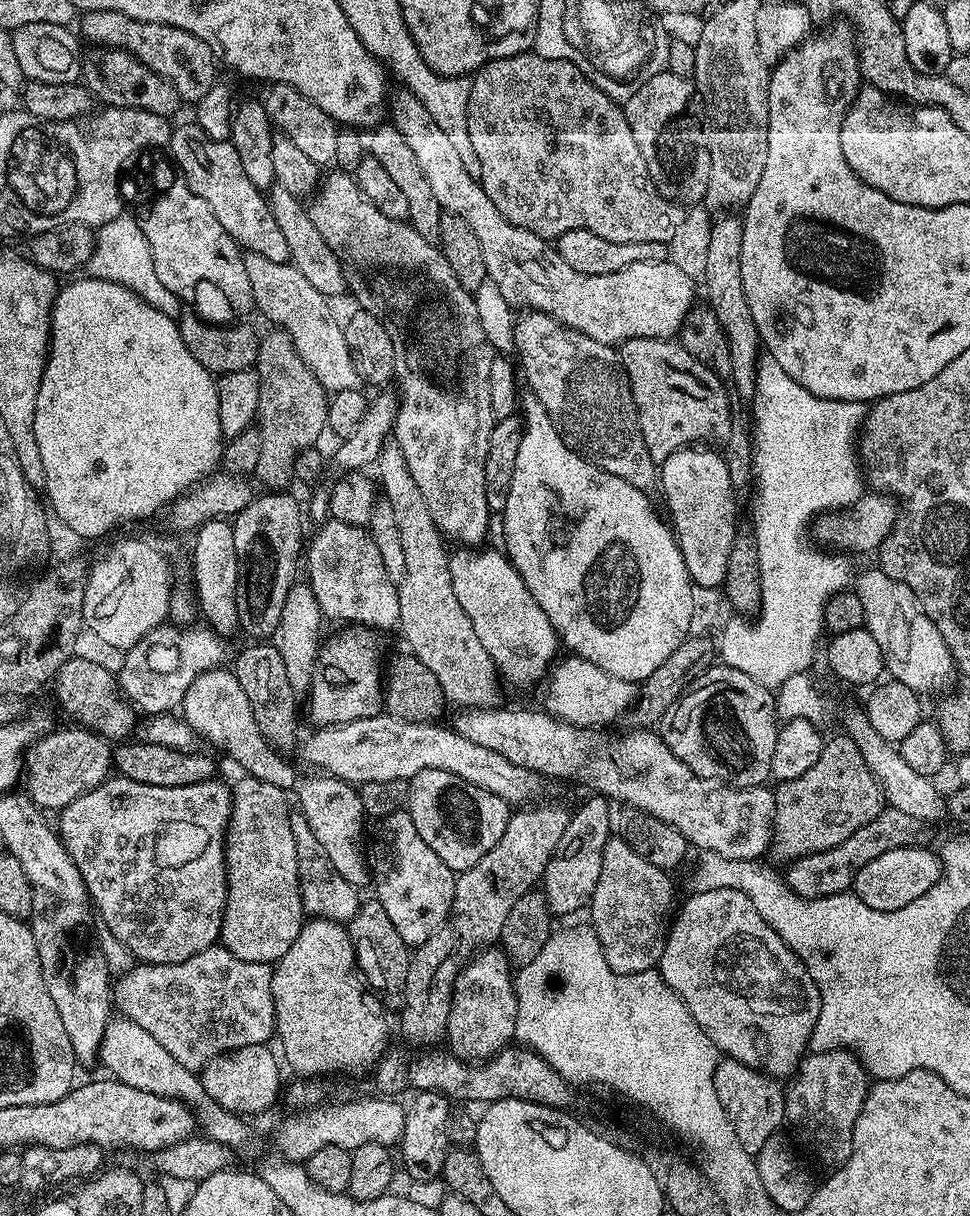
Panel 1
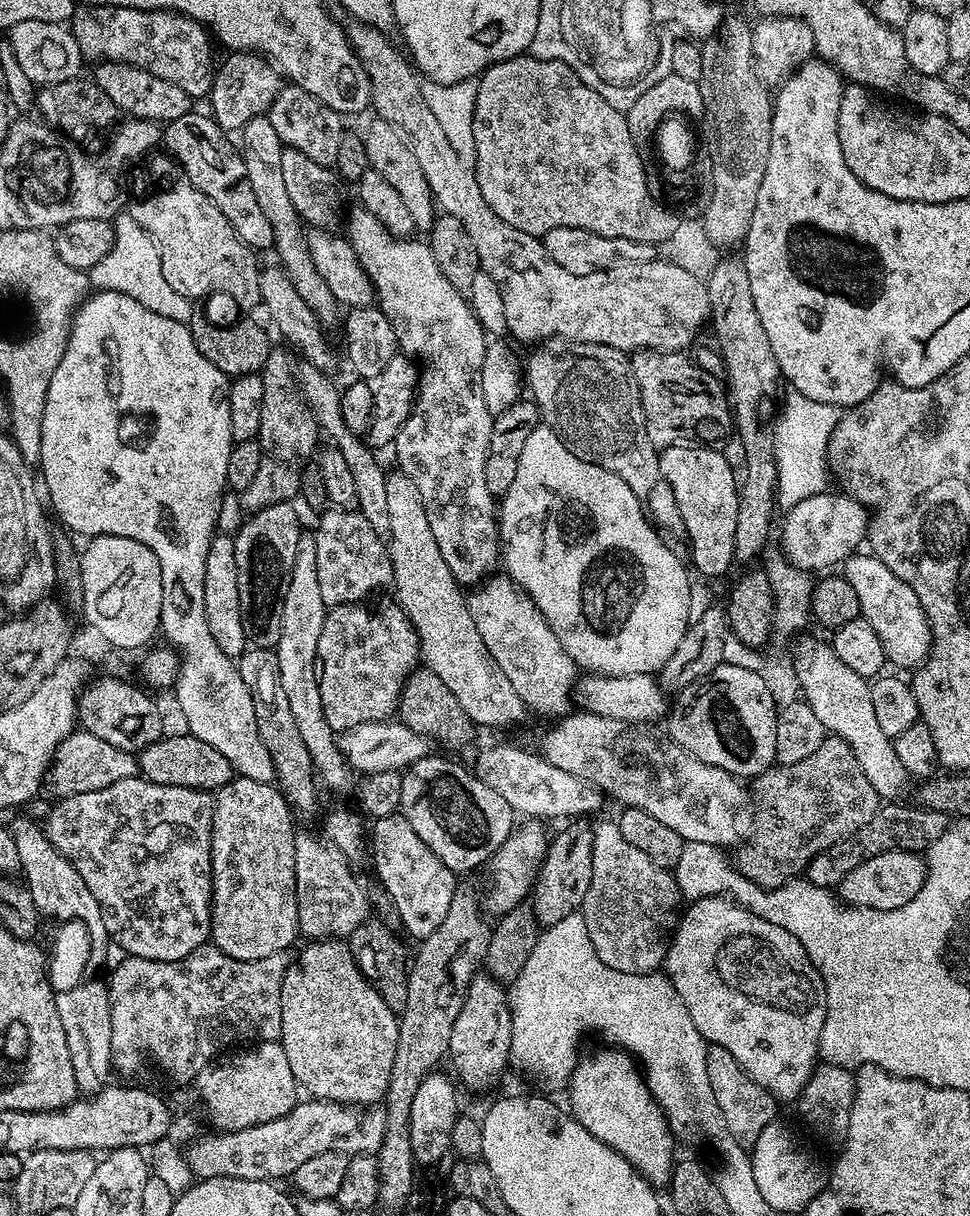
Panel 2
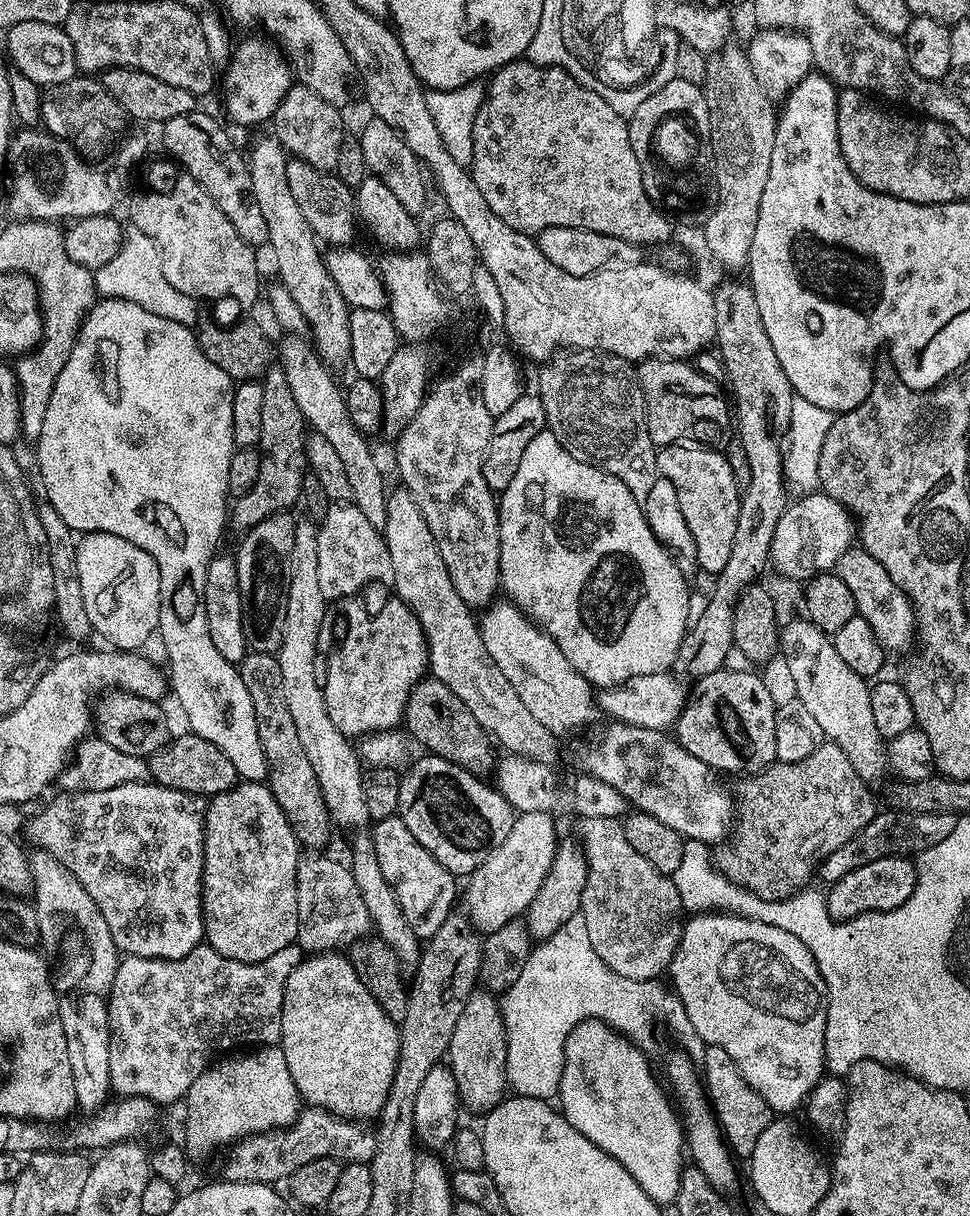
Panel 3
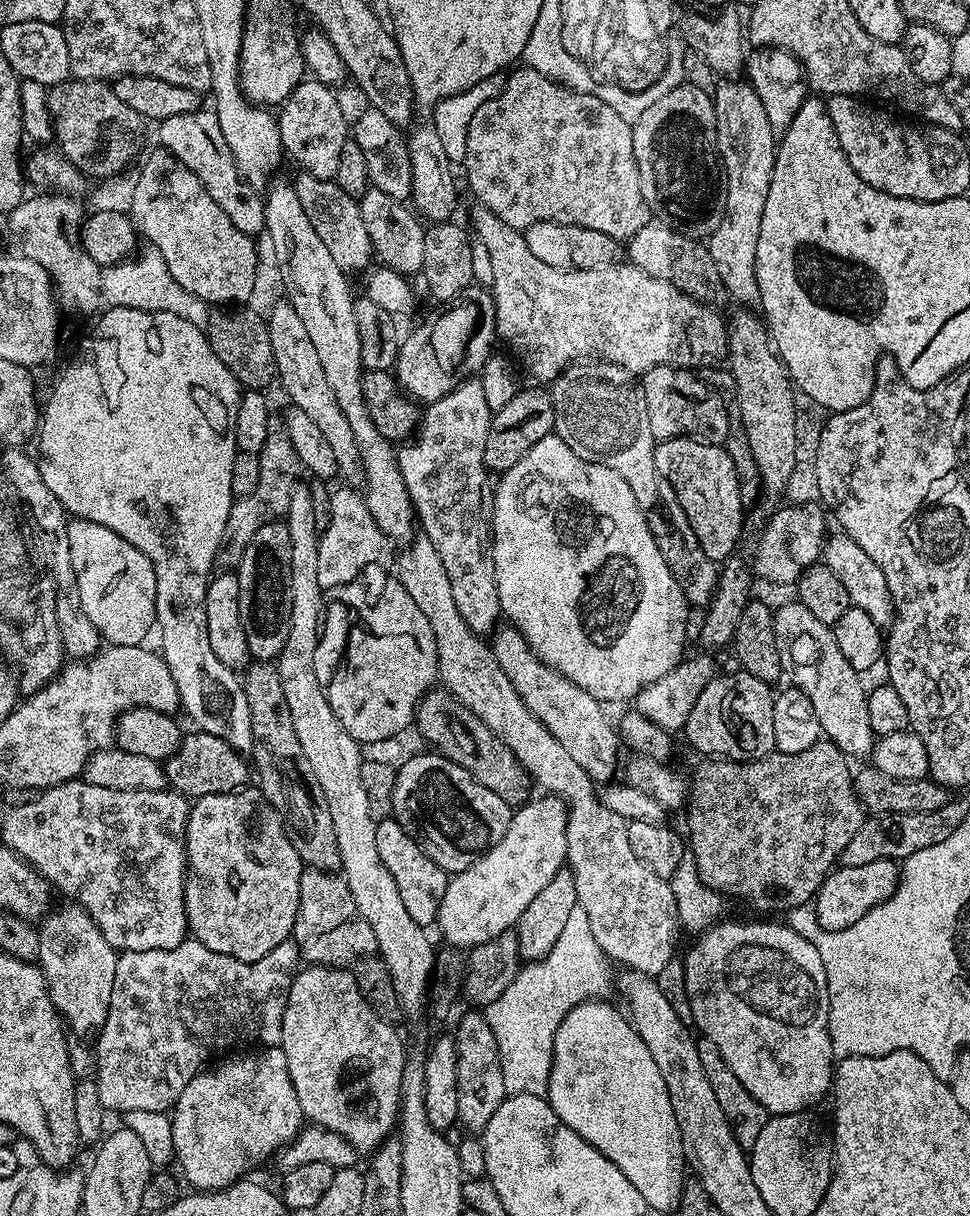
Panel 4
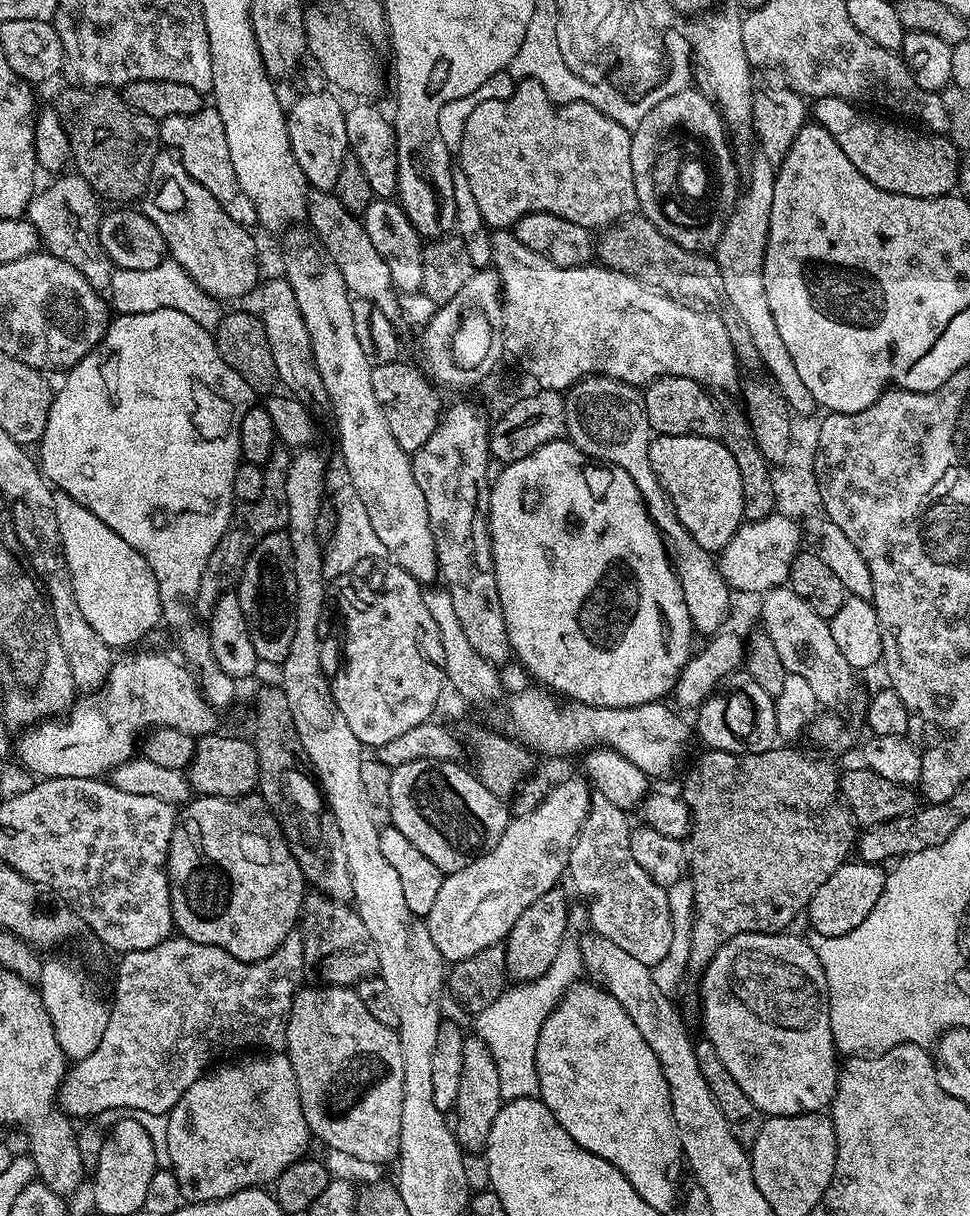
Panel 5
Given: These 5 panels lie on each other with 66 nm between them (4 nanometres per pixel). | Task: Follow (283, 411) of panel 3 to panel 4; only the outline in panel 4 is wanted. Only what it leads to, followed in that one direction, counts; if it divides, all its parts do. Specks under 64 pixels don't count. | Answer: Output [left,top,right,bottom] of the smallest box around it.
[216,419,302,570]

